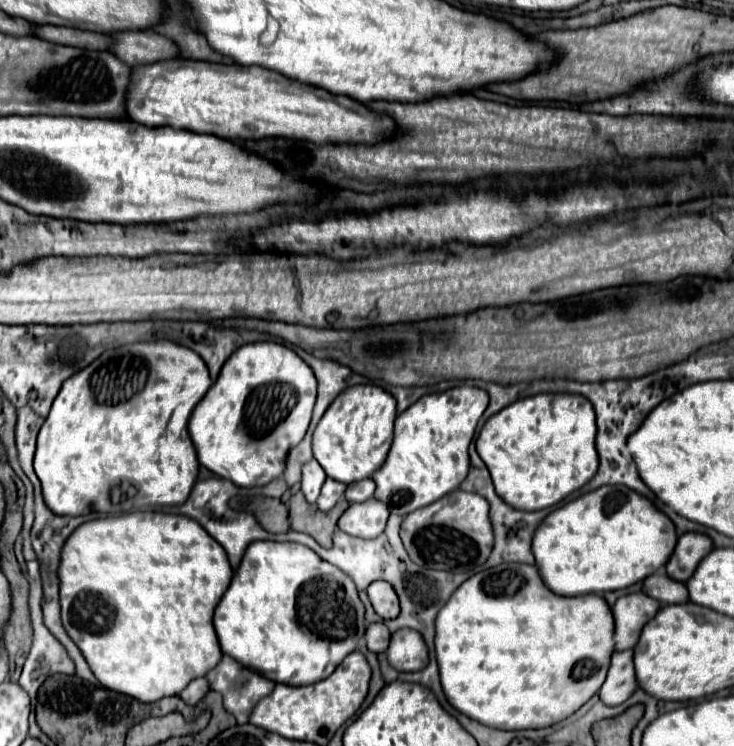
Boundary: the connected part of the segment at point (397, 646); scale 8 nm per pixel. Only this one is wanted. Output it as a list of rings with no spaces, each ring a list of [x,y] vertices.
[[[403,628],[391,636],[391,644],[387,648],[389,664],[399,672],[417,672],[427,666],[429,654],[427,646],[417,630]]]

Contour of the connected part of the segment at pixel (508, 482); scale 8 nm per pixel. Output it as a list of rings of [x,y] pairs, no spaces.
[[[537,394],[517,400],[491,416],[475,442],[491,472],[497,496],[519,510],[555,506],[585,486],[597,472],[595,412],[579,394]]]

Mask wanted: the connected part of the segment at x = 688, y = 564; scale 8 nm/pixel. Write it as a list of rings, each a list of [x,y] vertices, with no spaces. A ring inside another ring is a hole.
[[[687,532],[679,536],[677,546],[665,564],[667,576],[671,576],[677,582],[687,582],[689,576],[695,572],[697,564],[701,562],[703,556],[707,556],[713,550],[713,542],[705,534],[697,532]]]

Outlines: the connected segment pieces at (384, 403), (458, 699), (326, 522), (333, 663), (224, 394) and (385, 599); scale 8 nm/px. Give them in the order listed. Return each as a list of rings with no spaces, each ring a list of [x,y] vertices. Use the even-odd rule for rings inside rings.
[[[359,384],[341,392],[327,408],[313,434],[313,456],[325,474],[343,484],[371,478],[387,458],[397,416],[395,398],[379,386]]]
[[[499,564],[495,568],[483,570],[473,574],[469,580],[465,580],[447,600],[447,604],[439,610],[439,616],[435,618],[435,652],[437,652],[437,664],[441,674],[441,686],[443,692],[453,708],[457,708],[461,714],[471,716],[473,720],[479,720],[481,724],[487,724],[491,728],[503,728],[503,730],[527,730],[527,728],[547,728],[553,726],[573,712],[577,712],[603,684],[605,674],[609,670],[609,658],[613,654],[615,638],[613,638],[613,616],[607,602],[597,594],[583,596],[583,614],[581,614],[581,598],[565,598],[555,596],[551,590],[545,588],[545,584],[539,578],[539,572],[535,566],[529,564]]]
[[[297,492],[289,500],[291,530],[305,532],[313,536],[317,544],[321,544],[323,548],[331,548],[331,536],[337,528],[337,520],[347,510],[347,506],[349,506],[347,500],[339,500],[339,504],[325,514],[325,512],[319,512],[313,504],[307,504],[303,494]]]
[[[255,542],[247,546],[247,552],[243,554],[243,560],[227,588],[227,592],[223,594],[221,602],[215,608],[215,618],[213,624],[217,624],[217,638],[221,644],[221,650],[225,654],[229,654],[231,658],[239,660],[239,664],[267,676],[273,682],[283,682],[289,686],[307,686],[307,684],[315,684],[323,678],[327,678],[339,664],[341,660],[355,650],[359,638],[365,634],[365,608],[357,596],[355,584],[351,582],[351,578],[347,578],[343,572],[339,572],[339,568],[335,568],[333,564],[327,564],[325,560],[321,560],[313,550],[301,546],[301,544],[293,544],[293,542]]]
[[[255,342],[241,346],[223,364],[217,382],[209,388],[189,418],[189,434],[195,444],[199,464],[217,476],[231,480],[235,486],[251,488],[269,484],[283,474],[287,452],[303,440],[311,422],[315,396],[315,374],[291,348],[277,342]]]
[[[373,582],[369,588],[367,588],[367,596],[371,600],[371,606],[373,610],[383,618],[397,618],[399,614],[399,600],[397,600],[397,594],[395,590],[391,588],[389,582]]]

